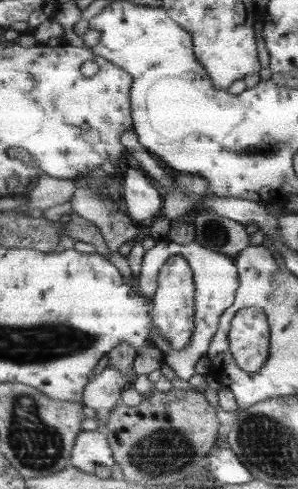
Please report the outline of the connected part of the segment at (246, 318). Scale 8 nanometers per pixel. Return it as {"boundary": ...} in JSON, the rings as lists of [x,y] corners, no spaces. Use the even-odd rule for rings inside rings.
{"boundary":[[[246,307],[238,310],[227,332],[229,350],[240,369],[260,371],[268,359],[270,327],[263,309]]]}

